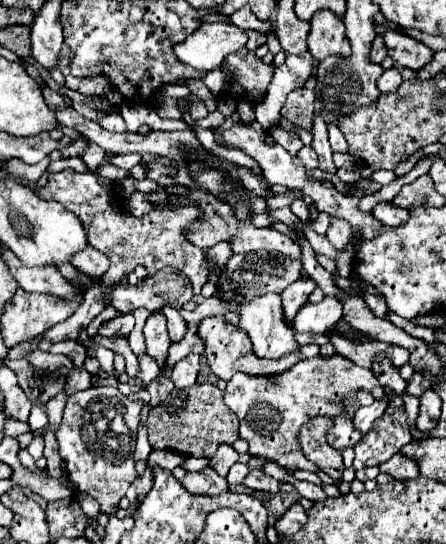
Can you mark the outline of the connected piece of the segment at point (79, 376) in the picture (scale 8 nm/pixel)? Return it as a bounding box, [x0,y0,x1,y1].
[66,342,90,396]

